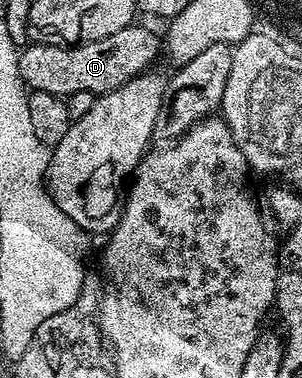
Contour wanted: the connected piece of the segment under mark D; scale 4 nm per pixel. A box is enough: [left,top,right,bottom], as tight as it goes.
[19,24,161,96]

